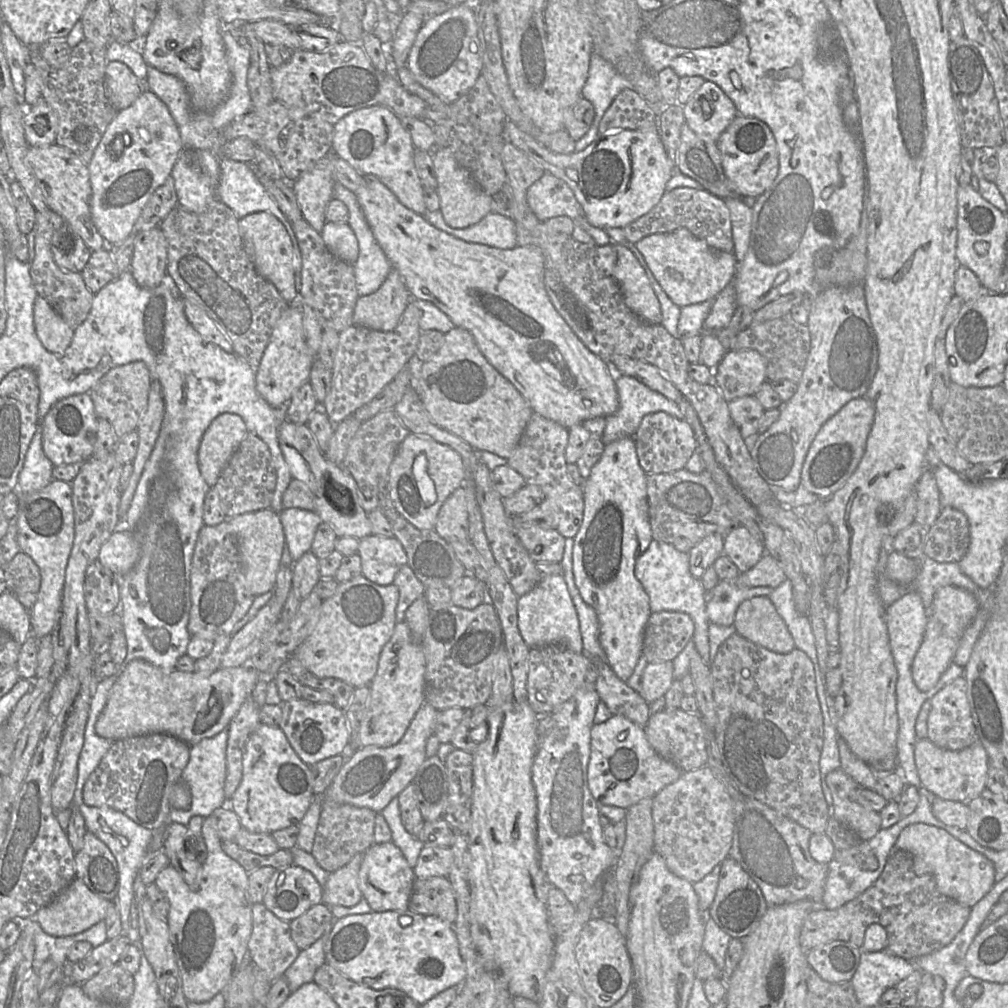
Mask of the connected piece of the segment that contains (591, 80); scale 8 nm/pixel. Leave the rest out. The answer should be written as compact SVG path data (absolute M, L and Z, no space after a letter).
M592 53L587 80L581 97L589 100L595 109L593 122L587 133L576 141L575 152L588 147L599 135L600 121L615 97L631 83L614 66L597 53Z

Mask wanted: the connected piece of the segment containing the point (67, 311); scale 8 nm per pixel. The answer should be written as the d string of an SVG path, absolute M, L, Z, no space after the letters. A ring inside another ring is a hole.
M50 209L36 212L35 256L30 262L30 276L37 296L42 297L68 326L76 329L88 316L95 294L86 287L81 273L62 270L54 261L51 251L52 235L64 222L59 214Z

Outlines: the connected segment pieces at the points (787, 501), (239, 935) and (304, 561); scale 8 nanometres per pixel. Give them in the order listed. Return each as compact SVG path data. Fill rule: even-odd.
M855 398L845 404L820 428L806 454L801 470L801 480L795 491L785 491L770 486L774 499L783 506L804 508L824 501L839 490L859 465L866 449L867 439L875 418L873 403L865 398Z
M211 817L204 818L202 836L207 857L195 883L188 885L171 865L157 875L154 884L169 901L166 922L182 979L183 993L189 1002L204 1003L221 993L236 970L247 959L248 941L252 932L252 905L248 895L248 872L222 849L222 840L212 825Z
M311 551L303 554L298 561L293 563L292 591L300 600L313 591L320 578L319 559Z

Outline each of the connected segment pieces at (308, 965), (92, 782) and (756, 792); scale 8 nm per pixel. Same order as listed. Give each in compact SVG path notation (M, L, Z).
M329 926L322 937L300 951L295 961L285 971L284 978L291 993L298 990L303 984L313 982L317 969L326 963L325 943L331 931L332 926Z
M166 733L144 734L112 742L111 748L84 785L83 801L92 807L108 806L144 828L160 830L169 821L171 788L180 780L189 758L190 745Z
M735 633L721 645L710 667L713 698L717 715L717 723L715 726L716 743L721 763L729 778L736 785L741 796L743 798L752 798L764 803L784 817L807 828L812 834L824 833L829 818L831 817L831 809L825 800L821 786L819 766L824 742L824 720L816 691L814 665L809 656L797 648L787 654L775 653L745 639L738 633Z

